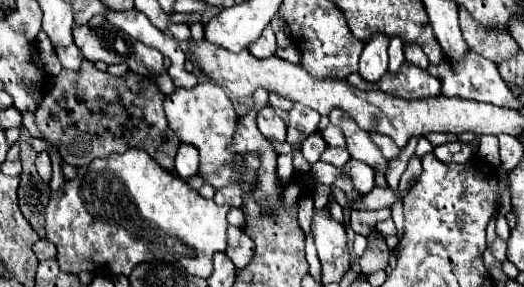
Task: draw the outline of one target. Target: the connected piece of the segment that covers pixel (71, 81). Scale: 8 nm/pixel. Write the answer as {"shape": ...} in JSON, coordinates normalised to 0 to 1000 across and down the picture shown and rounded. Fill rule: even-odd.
{"shape":[[[156,209],[153,244],[118,244],[107,272],[95,279],[92,314],[76,355],[76,383],[69,390],[69,439],[88,460],[88,481],[103,481],[103,502],[118,530],[126,571],[137,578],[168,578],[183,551],[198,551],[210,537],[233,537],[244,516],[267,516],[282,530],[313,592],[332,599],[332,544],[344,509],[344,481],[321,439],[313,397],[313,328],[302,314],[294,279],[240,251],[237,265],[214,265],[210,251],[191,251],[179,216]]]}

